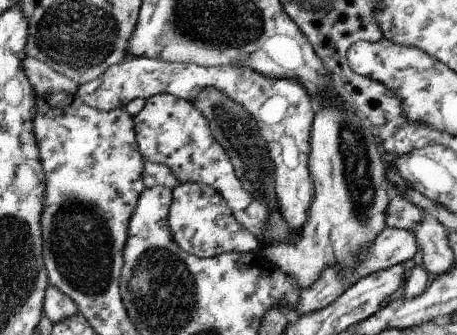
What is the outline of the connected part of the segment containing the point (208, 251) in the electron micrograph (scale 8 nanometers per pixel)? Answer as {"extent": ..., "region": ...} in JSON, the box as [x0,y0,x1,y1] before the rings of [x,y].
{"extent":[169,182,258,258],"region":[[[202,182],[179,184],[174,190],[174,204],[169,214],[170,229],[174,233],[174,241],[186,253],[199,258],[213,258],[223,254],[258,251],[258,239],[245,230],[231,214],[226,199],[213,186]]]}

